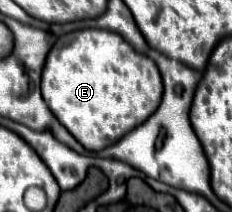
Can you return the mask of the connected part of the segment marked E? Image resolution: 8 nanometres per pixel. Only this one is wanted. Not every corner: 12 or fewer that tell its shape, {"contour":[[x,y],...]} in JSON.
{"contour":[[67,32],[41,94],[99,152],[159,106],[151,58],[119,34]]}

